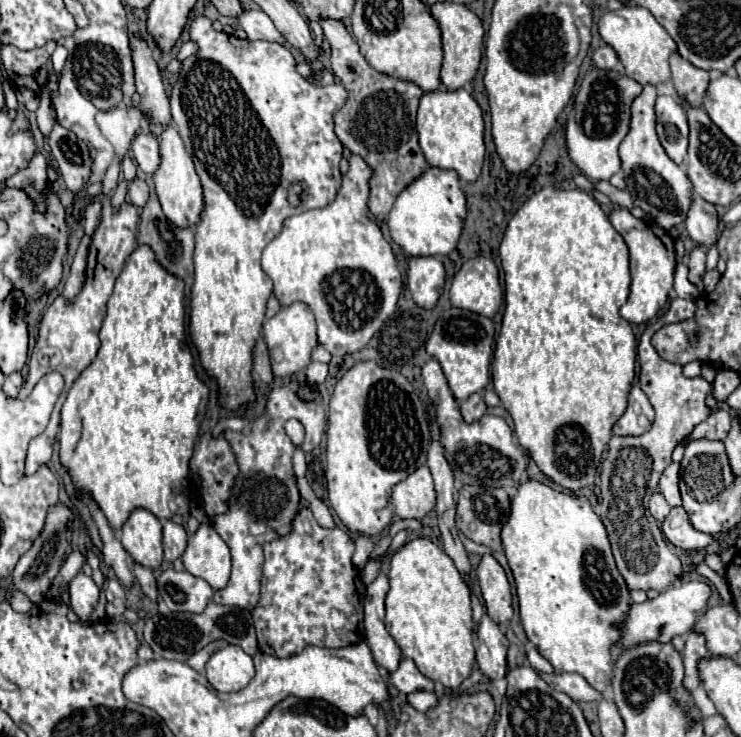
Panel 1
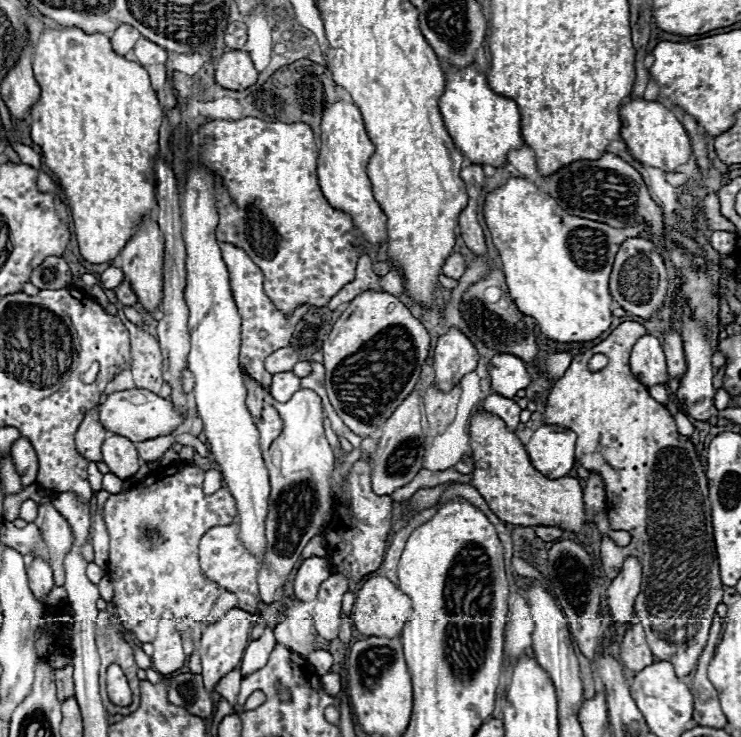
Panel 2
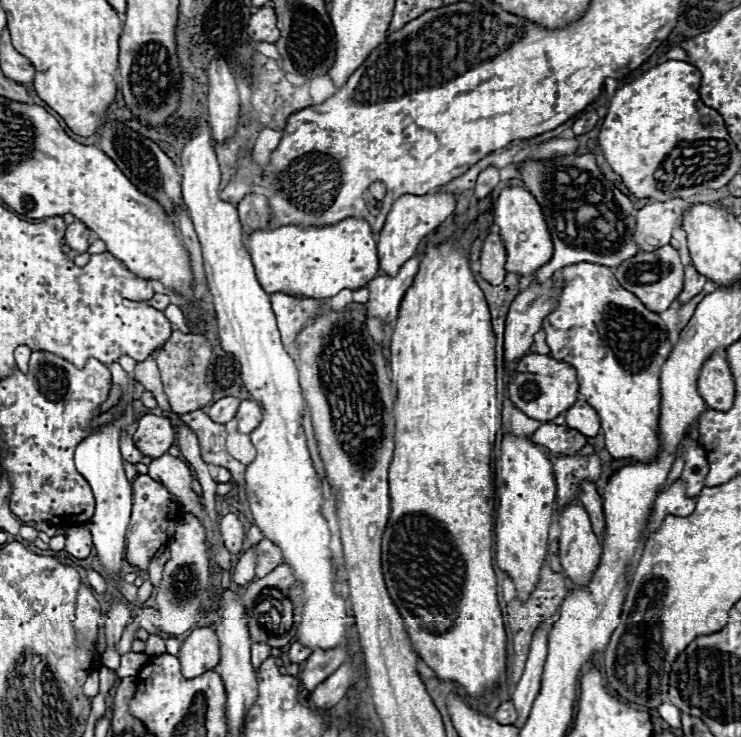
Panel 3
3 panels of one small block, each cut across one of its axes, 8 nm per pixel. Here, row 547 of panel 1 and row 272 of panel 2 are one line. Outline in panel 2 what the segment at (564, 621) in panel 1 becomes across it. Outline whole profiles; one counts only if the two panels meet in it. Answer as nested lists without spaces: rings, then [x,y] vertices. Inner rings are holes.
[[[508,178],[504,186],[488,192],[484,202],[484,220],[502,258],[502,270],[506,274],[510,296],[526,316],[536,320],[542,334],[558,342],[590,342],[608,330],[612,322],[612,296],[608,292],[608,278],[614,256],[624,240],[634,238],[644,230],[644,224],[634,228],[612,228],[602,222],[572,216],[562,210],[550,194],[540,192],[538,186],[528,178]]]

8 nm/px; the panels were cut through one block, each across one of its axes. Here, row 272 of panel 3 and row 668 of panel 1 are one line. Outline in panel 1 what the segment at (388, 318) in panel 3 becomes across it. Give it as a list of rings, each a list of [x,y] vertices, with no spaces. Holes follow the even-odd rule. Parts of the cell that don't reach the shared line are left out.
[[[402,656],[396,672],[386,672],[386,680],[396,690],[400,690],[404,694],[410,694],[410,692],[416,692],[416,690],[428,690],[428,692],[434,690],[434,682],[430,682],[430,678],[422,676],[418,672],[418,668],[414,666],[414,662],[406,656]]]

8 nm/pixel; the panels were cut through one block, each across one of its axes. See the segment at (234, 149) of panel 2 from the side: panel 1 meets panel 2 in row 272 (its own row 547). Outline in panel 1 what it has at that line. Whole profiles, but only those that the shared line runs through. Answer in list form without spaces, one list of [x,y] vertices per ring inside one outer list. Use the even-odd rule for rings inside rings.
[[[308,508],[298,512],[288,536],[266,542],[260,602],[252,610],[262,652],[288,658],[306,646],[340,648],[364,638],[360,626],[364,614],[354,584],[358,570],[352,564],[352,554],[354,540],[340,528],[322,528]]]

